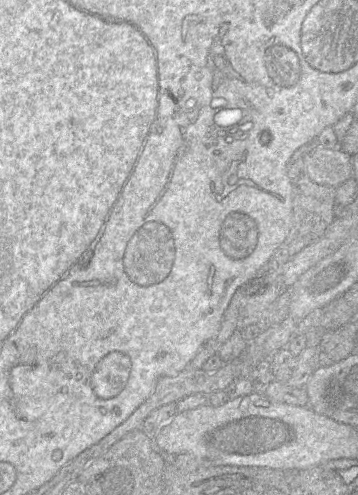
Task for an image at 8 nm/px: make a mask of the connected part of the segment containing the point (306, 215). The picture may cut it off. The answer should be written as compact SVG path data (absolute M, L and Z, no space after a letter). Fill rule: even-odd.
M301 175L297 180L292 181L292 225L290 232L284 242L273 253L271 262L276 267L281 267L303 248L319 240L335 219L335 187L317 184L309 179L309 177L307 177L306 175Z

